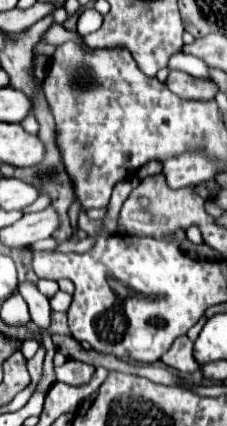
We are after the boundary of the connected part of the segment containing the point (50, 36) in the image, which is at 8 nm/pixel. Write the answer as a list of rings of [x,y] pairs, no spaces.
[[[53,23],[53,25],[41,35],[41,41],[43,41],[43,43],[49,43],[49,45],[61,45],[61,43],[65,43],[65,41],[69,41],[69,39],[81,39],[81,37],[79,37],[77,33],[65,31],[63,25],[59,25],[59,23]]]

